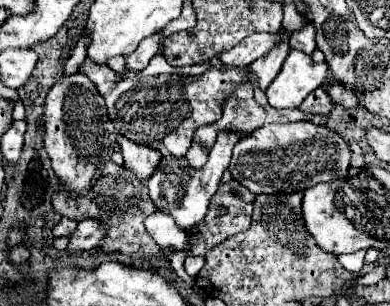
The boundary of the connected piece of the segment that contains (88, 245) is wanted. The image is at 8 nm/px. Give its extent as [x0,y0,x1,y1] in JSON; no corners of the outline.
[67,219,105,253]

